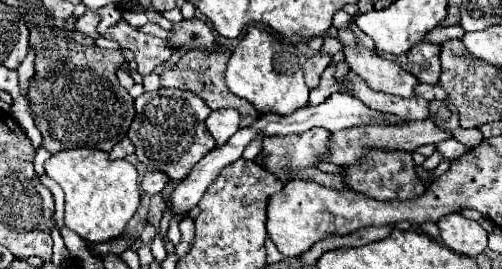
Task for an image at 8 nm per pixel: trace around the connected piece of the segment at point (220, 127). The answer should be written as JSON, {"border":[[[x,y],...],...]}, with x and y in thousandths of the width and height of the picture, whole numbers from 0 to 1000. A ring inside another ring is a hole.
{"border":[[[462,401],[426,409],[426,416],[410,439],[410,476],[414,476],[418,498],[426,506],[430,535],[442,543],[442,535],[450,535],[450,520],[478,476],[478,424],[474,424],[474,409],[462,409]]]}

